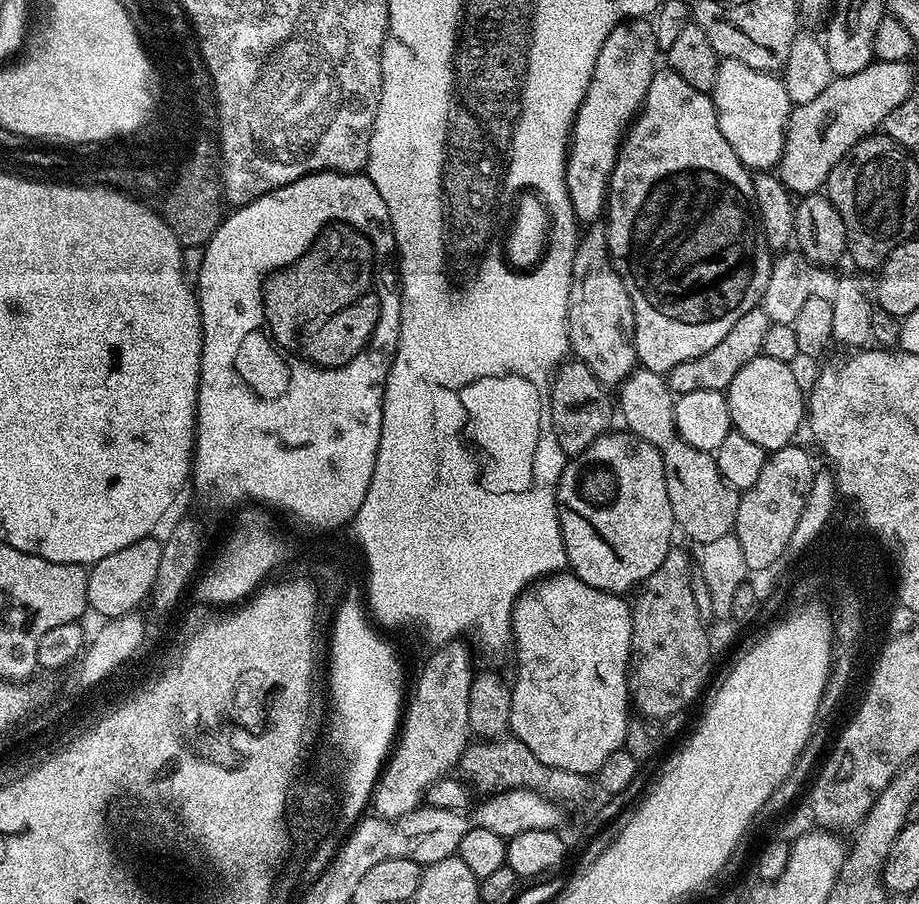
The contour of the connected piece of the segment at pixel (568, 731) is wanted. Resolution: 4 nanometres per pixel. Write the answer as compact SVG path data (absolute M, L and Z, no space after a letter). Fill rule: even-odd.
M553 574L537 580L531 588L524 589L516 599L516 607L512 610L514 648L516 644L516 660L520 665L516 668L516 681L511 681L512 709L510 710L510 732L520 740L542 762L558 770L570 770L574 774L591 777L610 758L610 754L621 751L627 738L627 724L630 717L630 693L628 691L628 669L632 655L632 609L623 595L614 592L603 592L586 582L582 582L575 574Z

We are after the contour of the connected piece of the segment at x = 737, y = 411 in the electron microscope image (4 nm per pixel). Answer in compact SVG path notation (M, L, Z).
M761 354L746 362L726 389L733 429L758 442L758 446L762 446L767 453L777 452L779 448L793 443L800 423L806 420L806 392L804 396L792 367L787 360Z

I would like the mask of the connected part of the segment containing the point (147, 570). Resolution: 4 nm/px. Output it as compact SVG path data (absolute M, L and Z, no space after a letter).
M155 535L143 536L138 542L130 542L130 546L116 551L115 554L106 554L97 564L88 568L88 595L89 609L100 618L124 616L135 611L142 600L147 601L158 575L158 564L162 562L163 543Z

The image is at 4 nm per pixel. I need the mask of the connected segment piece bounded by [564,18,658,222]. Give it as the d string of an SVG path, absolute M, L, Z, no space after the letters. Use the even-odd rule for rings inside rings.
M629 18L623 24L614 26L606 42L602 42L602 50L598 50L598 62L594 66L590 86L572 125L568 161L564 167L566 186L577 221L599 221L605 211L608 179L612 177L622 137L641 111L652 75L658 71L656 55L658 49L654 30L644 18Z

